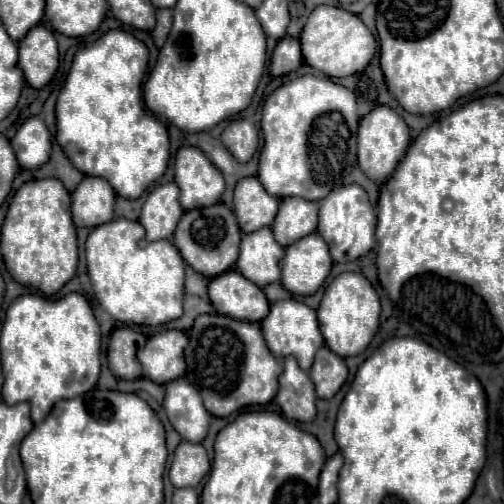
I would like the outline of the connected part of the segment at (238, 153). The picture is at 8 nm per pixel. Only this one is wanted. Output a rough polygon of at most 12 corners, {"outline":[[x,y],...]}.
{"outline":[[249,120],[227,124],[221,142],[239,162],[249,162],[259,132]]}

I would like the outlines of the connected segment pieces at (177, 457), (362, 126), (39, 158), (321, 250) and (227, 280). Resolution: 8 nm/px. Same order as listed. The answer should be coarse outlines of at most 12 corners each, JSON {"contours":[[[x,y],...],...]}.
{"contours":[[[201,444],[175,448],[169,480],[175,488],[197,486],[209,472]],[[377,106],[357,130],[365,176],[383,184],[411,140],[393,108]],[[39,116],[25,120],[11,146],[21,168],[49,160],[51,134]],[[307,234],[285,250],[281,284],[315,294],[333,260],[325,240]],[[237,270],[209,282],[219,314],[259,322],[269,314],[263,290]]]}

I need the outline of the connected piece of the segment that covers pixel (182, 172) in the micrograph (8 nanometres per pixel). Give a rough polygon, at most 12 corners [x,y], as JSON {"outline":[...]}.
{"outline":[[195,146],[175,156],[185,210],[213,206],[223,174]]}

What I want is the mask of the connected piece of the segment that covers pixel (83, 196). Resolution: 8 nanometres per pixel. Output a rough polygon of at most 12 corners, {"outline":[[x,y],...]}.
{"outline":[[85,176],[71,192],[75,226],[113,218],[115,192]]}

